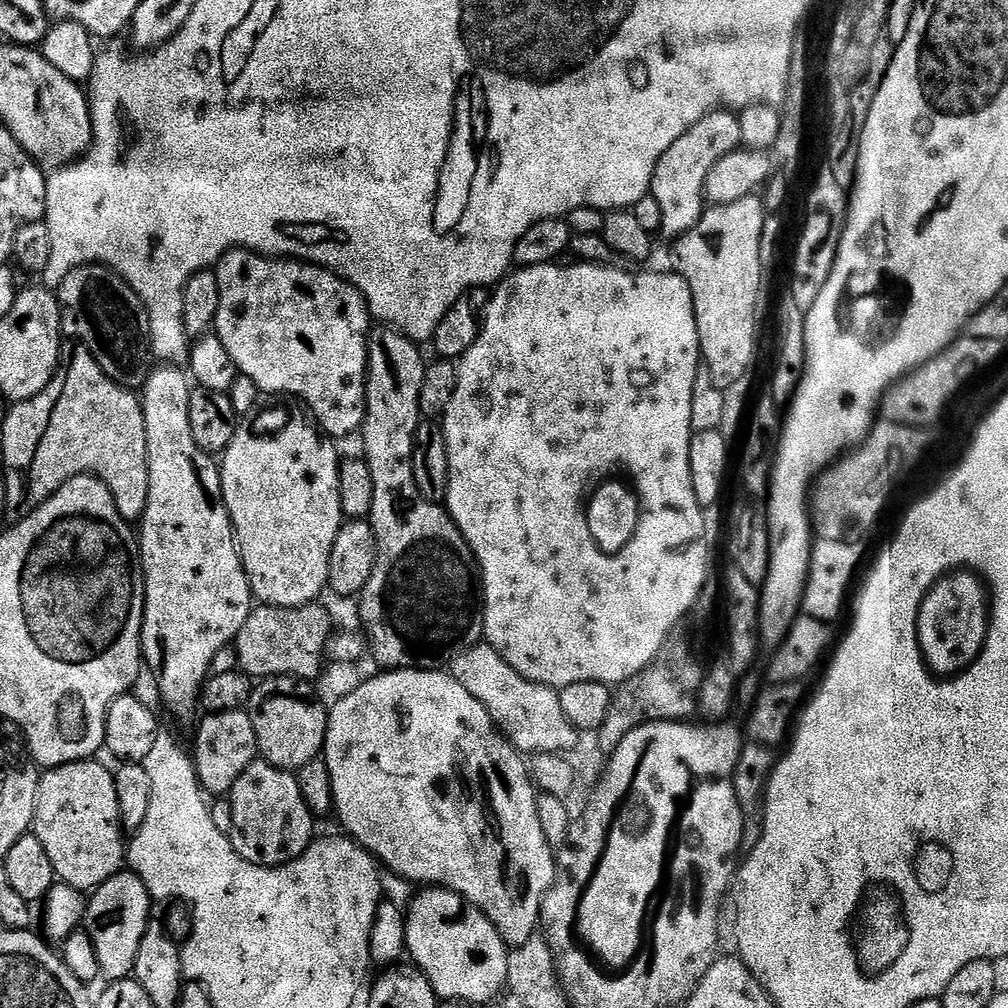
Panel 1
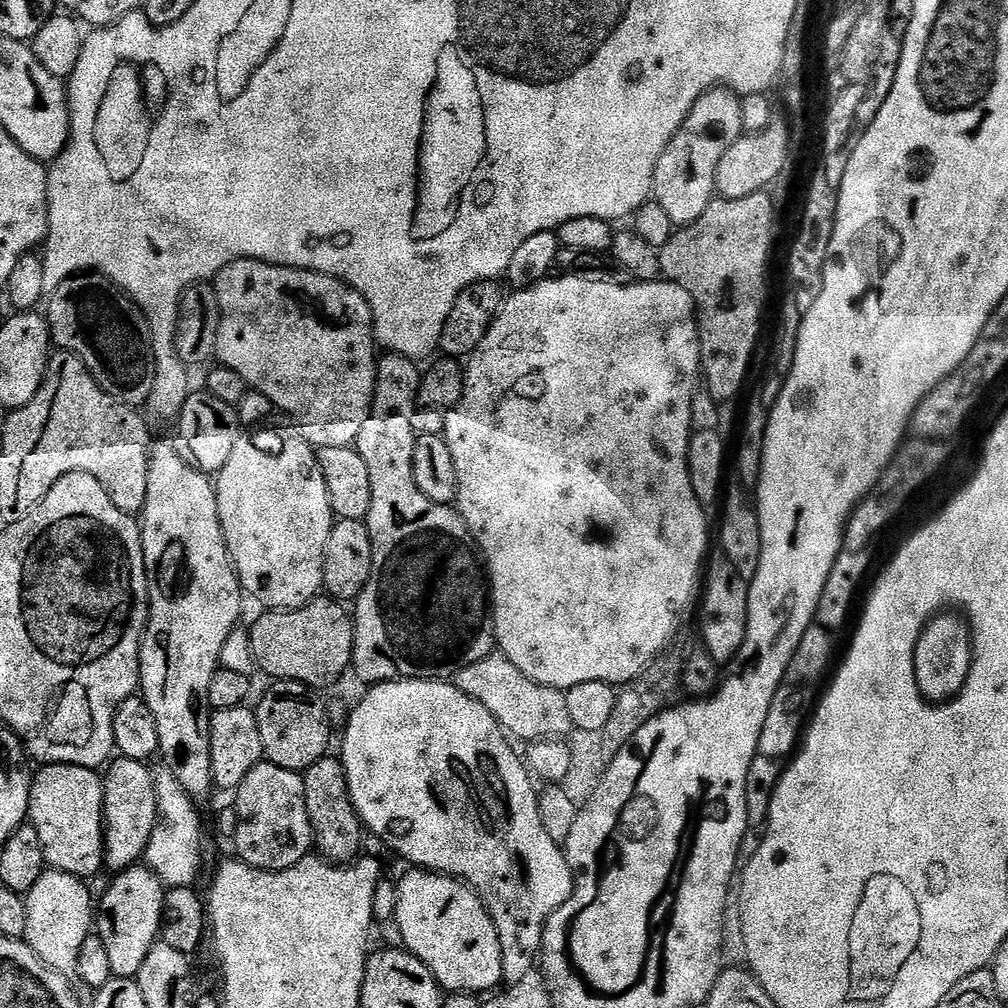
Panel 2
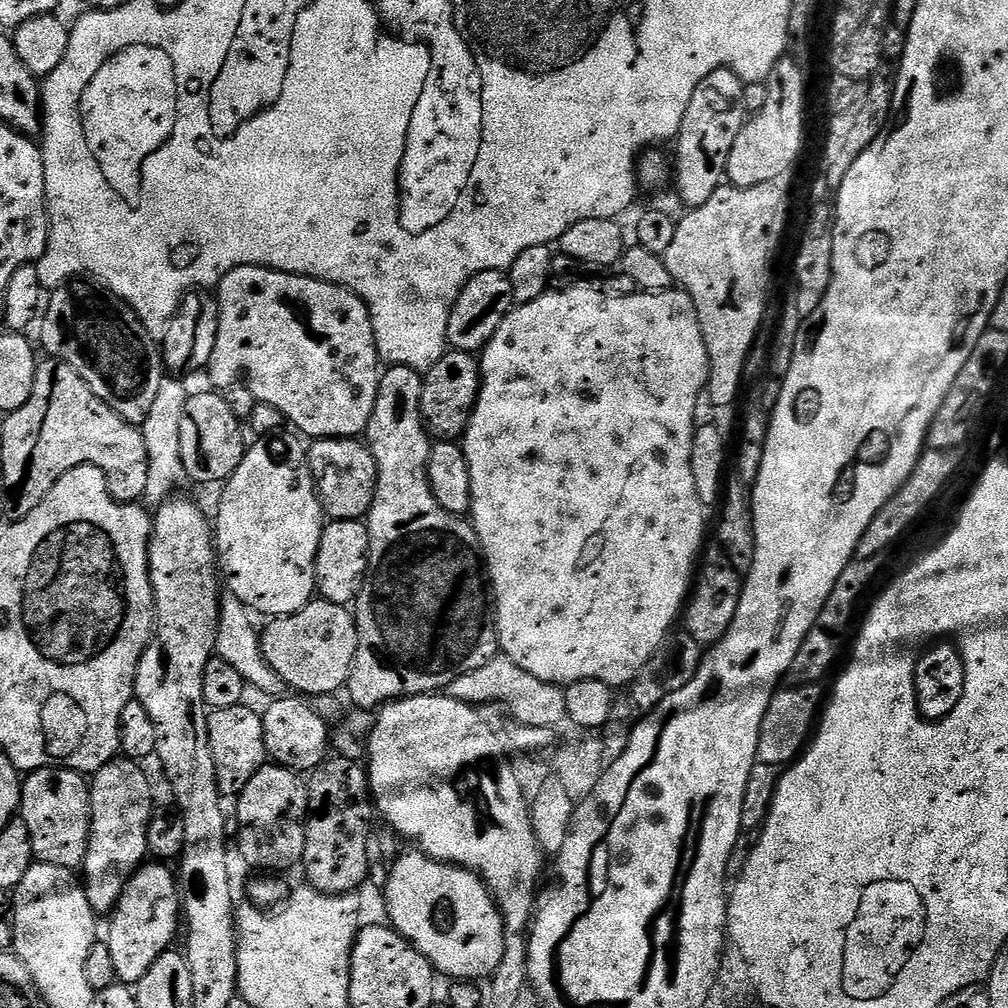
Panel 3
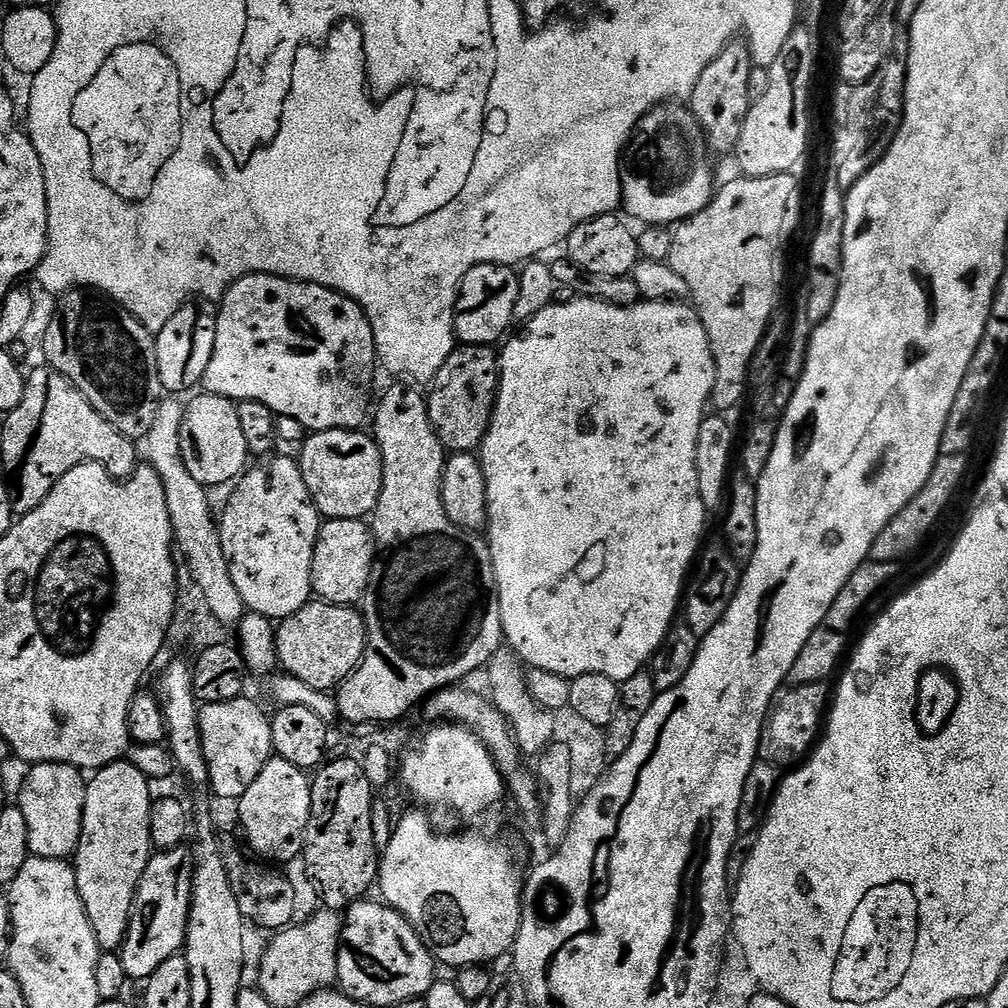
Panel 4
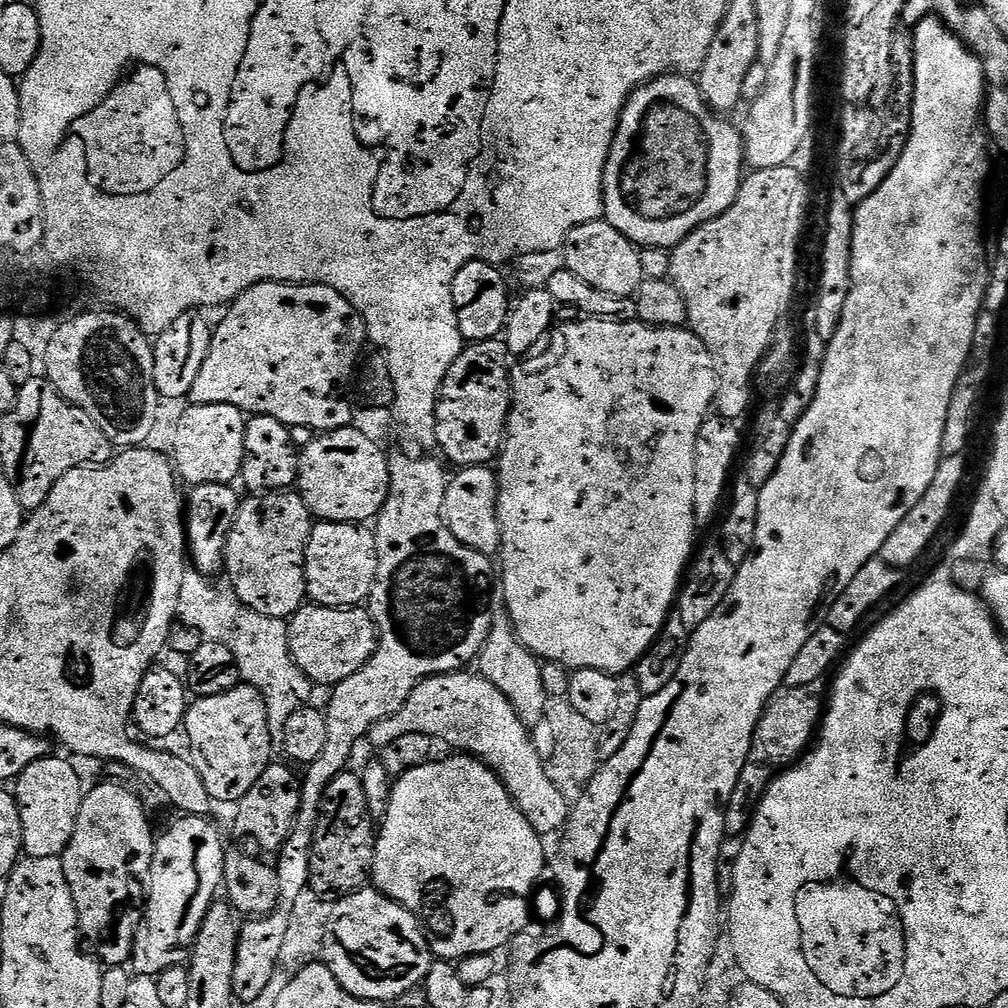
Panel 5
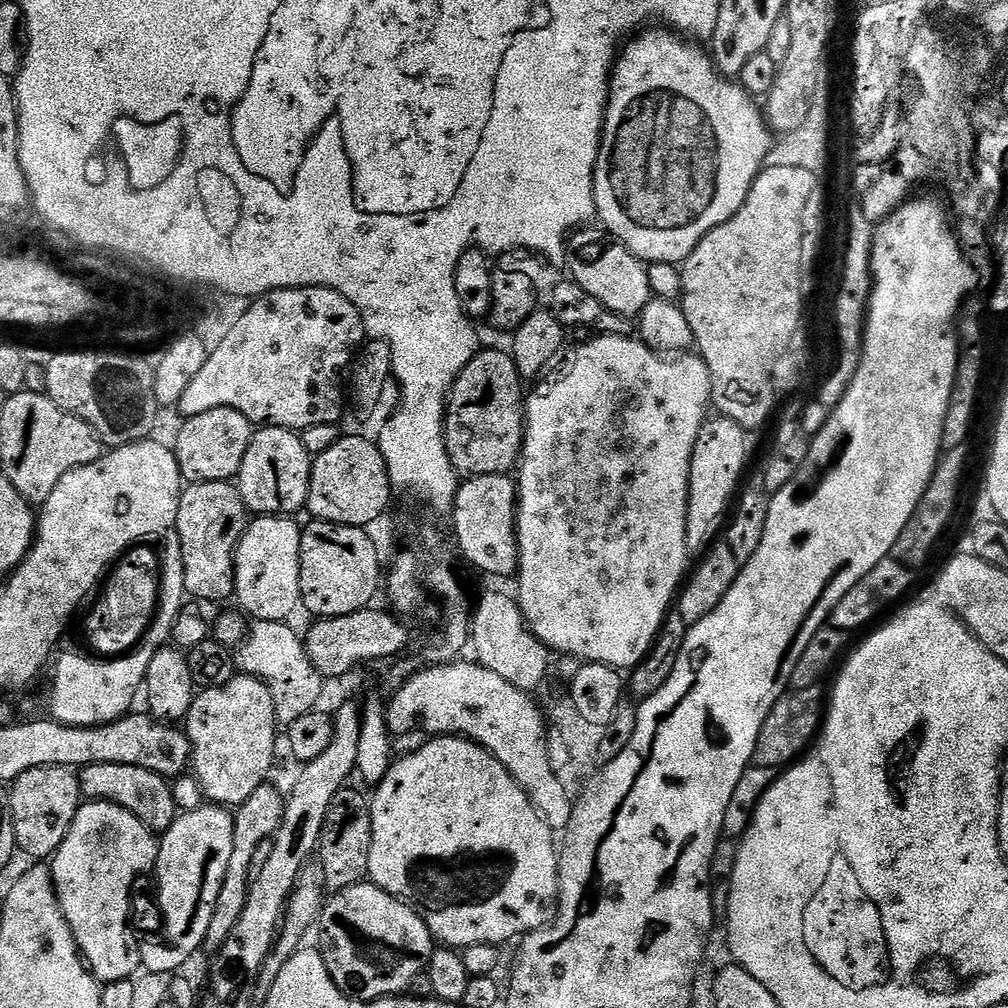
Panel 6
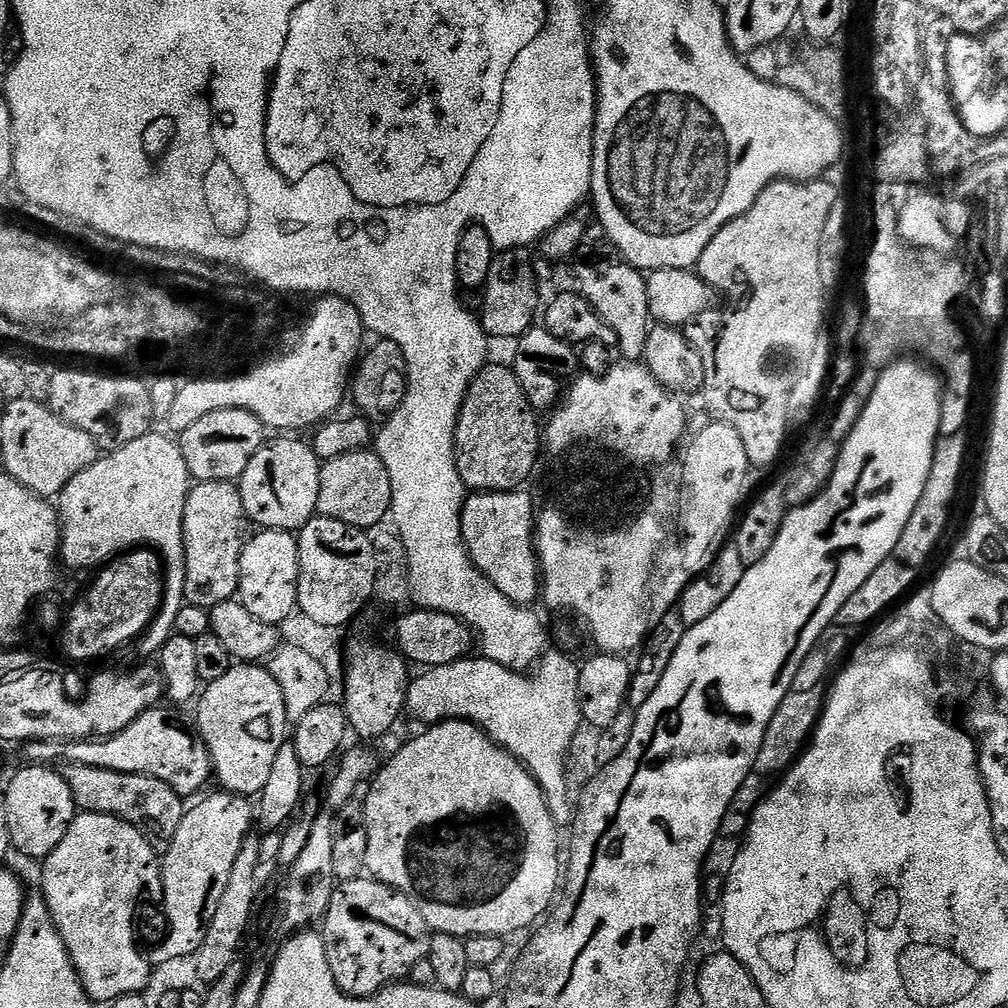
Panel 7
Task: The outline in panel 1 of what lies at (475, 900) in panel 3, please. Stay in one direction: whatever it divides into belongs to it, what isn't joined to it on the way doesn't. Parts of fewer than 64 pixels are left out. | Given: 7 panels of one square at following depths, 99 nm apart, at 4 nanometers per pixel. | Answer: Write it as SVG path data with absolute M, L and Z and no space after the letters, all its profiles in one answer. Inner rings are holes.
M428 886L413 895L406 915L407 955L412 955L411 963L424 973L441 1001L462 1000L472 1006L505 991L510 949L486 914L448 888Z

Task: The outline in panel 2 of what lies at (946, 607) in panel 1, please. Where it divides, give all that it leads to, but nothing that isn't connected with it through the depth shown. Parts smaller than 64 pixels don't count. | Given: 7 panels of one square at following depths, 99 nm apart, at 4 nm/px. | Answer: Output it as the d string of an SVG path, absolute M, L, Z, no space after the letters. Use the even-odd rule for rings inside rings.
M945 610L933 616L922 630L914 650L914 674L918 678L918 690L932 704L947 704L949 700L963 692L966 686L966 678L970 678L971 669L972 625L956 610Z

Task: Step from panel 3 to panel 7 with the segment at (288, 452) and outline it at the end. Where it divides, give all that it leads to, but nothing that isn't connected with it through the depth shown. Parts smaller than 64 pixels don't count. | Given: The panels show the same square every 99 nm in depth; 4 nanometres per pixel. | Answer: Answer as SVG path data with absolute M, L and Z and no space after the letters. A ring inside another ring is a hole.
M273 528L260 530L252 541L243 545L240 556L240 584L238 601L241 606L262 622L280 625L291 611L298 608L298 540L293 533L279 532Z

